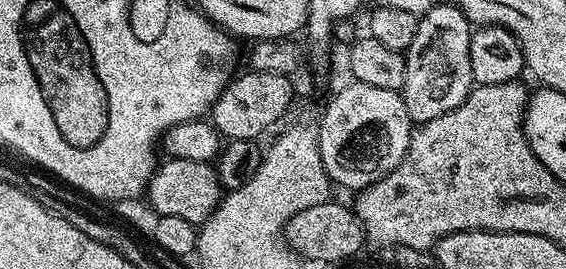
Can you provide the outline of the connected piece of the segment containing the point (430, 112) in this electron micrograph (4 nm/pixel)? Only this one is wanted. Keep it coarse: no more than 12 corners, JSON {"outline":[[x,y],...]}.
{"outline":[[473,30],[416,35],[402,100],[411,122],[456,109],[473,90]]}

